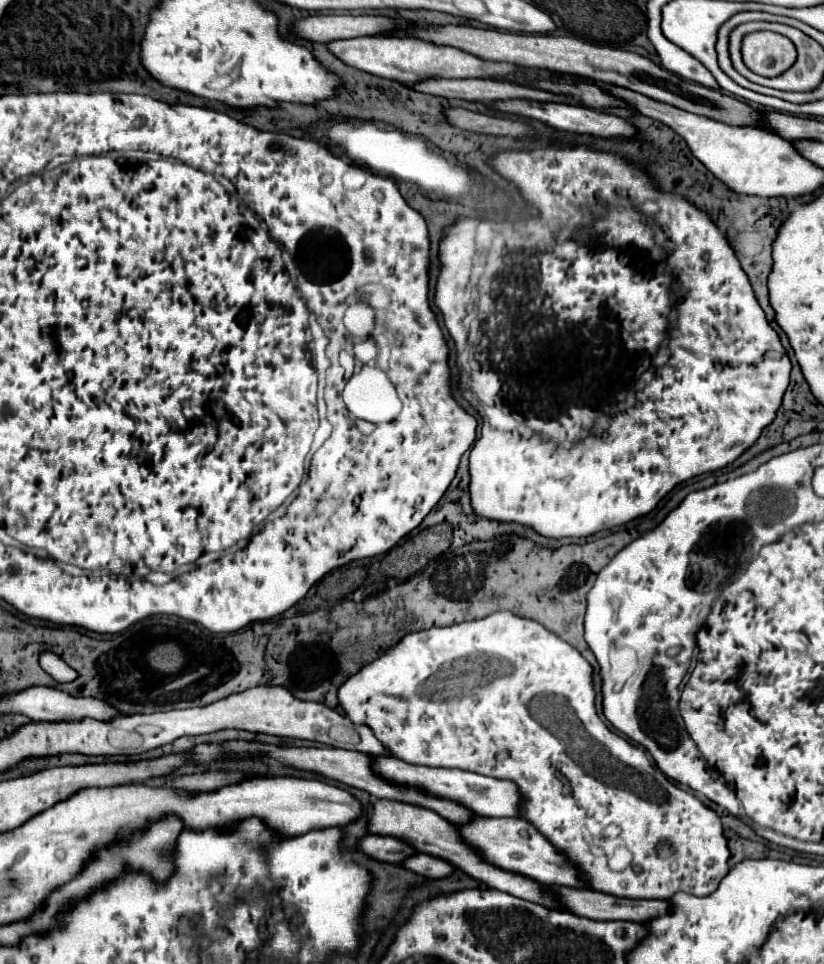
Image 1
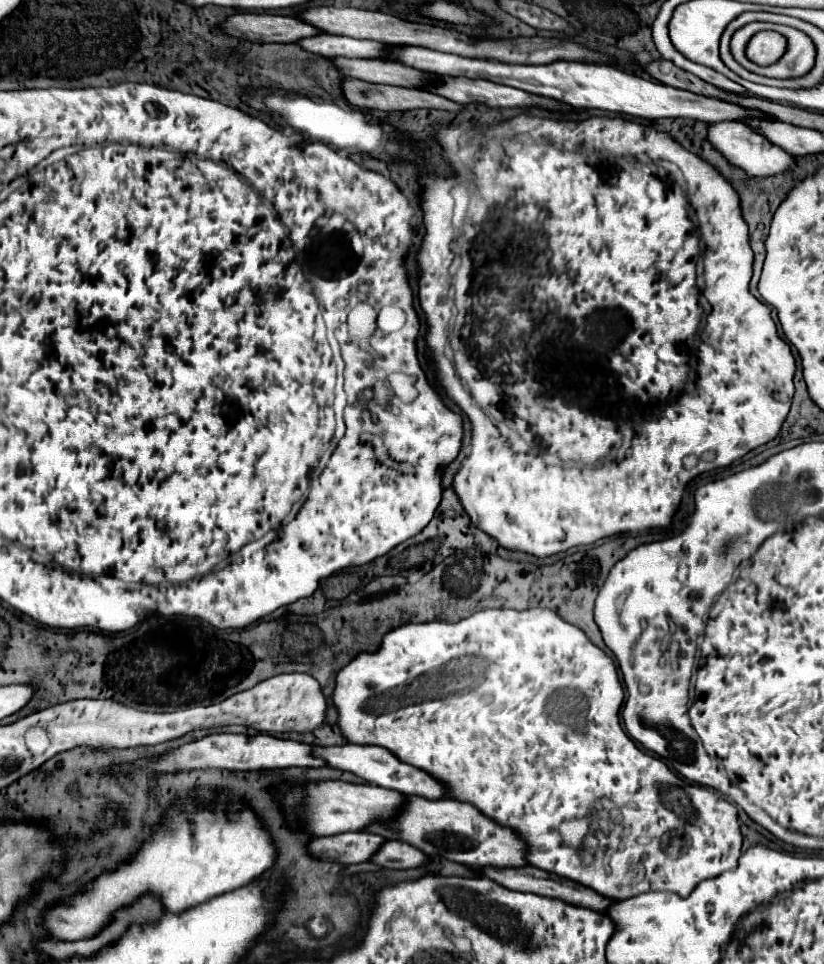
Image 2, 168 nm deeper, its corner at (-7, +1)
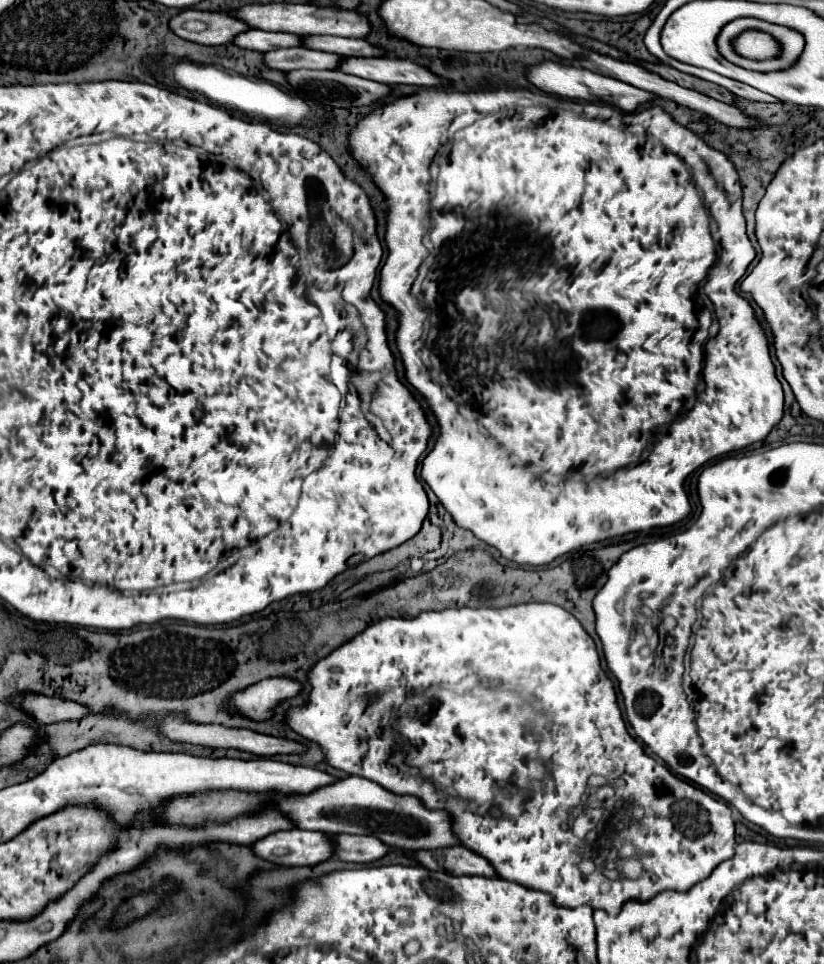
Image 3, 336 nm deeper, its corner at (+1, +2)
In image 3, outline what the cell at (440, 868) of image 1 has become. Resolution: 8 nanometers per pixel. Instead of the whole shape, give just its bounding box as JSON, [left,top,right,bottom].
[333,834,389,864]

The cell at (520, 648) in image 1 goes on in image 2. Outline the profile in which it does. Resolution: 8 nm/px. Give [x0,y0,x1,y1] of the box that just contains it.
[333,607,741,901]

